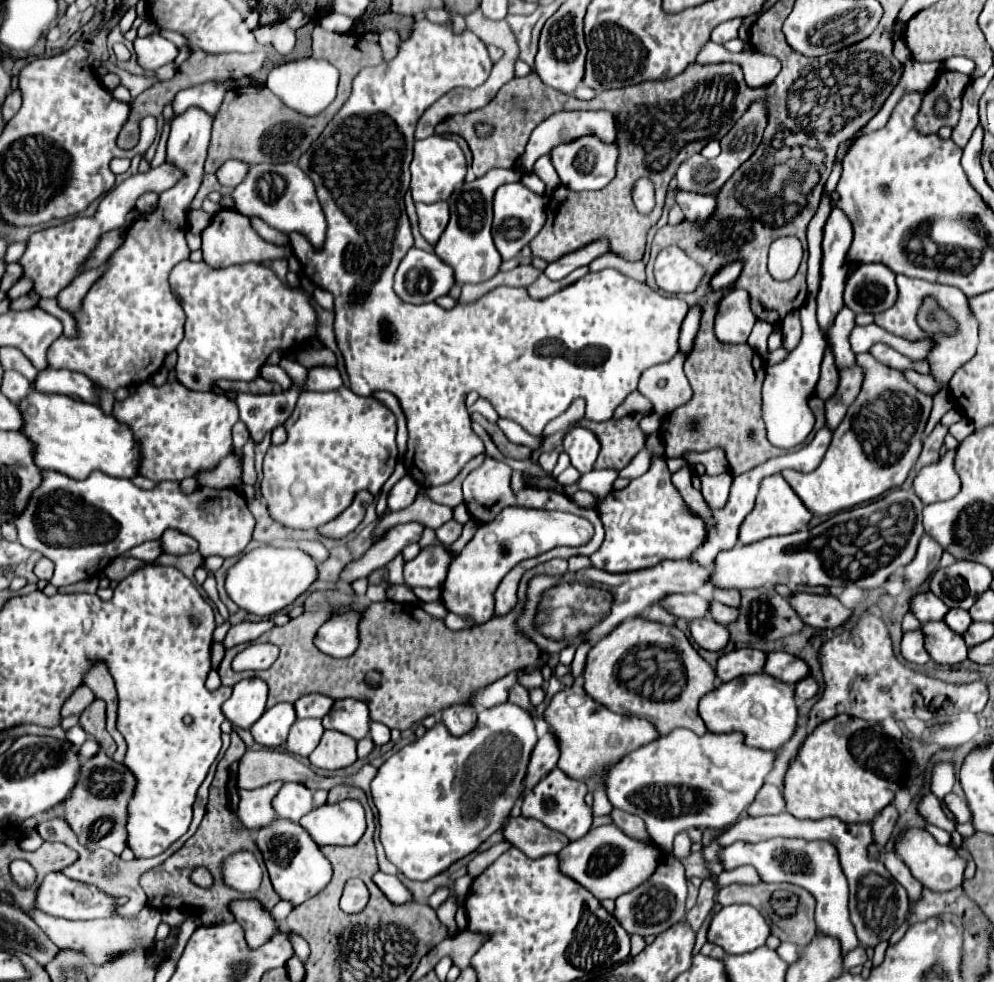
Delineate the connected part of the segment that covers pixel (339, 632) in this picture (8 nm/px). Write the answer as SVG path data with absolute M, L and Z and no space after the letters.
M341 613L333 615L333 619L325 621L313 643L317 649L331 657L349 657L357 649L357 621L361 613Z

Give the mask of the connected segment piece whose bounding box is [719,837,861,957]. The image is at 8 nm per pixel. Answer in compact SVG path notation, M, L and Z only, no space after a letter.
M781 837L761 841L761 843L737 841L729 847L723 847L719 857L727 871L735 869L739 865L753 865L757 869L757 873L761 875L761 879L767 883L783 883L783 881L789 883L791 881L791 883L807 889L817 901L817 911L815 911L817 933L839 939L843 957L851 949L861 945L855 935L853 923L849 919L847 879L843 875L841 863L839 863L837 849L829 841L805 841L805 839L781 839Z

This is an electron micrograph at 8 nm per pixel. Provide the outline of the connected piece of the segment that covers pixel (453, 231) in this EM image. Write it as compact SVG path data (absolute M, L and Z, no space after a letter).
M491 169L485 177L479 177L473 183L463 183L449 197L451 219L449 219L449 225L445 227L439 243L435 245L435 255L443 263L451 265L451 269L455 271L457 283L481 283L499 273L503 259L501 259L499 251L495 249L493 237L491 237L491 219L493 219L491 201L493 201L495 189L509 181L519 181L519 171Z

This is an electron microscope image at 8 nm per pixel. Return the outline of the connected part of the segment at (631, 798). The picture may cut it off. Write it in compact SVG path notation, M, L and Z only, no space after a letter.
M675 729L673 733L669 733L669 735L665 735L665 737L657 739L657 741L653 741L653 743L649 743L649 745L645 745L645 749L637 749L637 751L633 751L633 753L629 753L629 757L623 757L621 763L617 763L617 767L613 767L613 771L611 771L609 777L607 777L607 795L609 795L609 801L611 801L611 805L617 807L617 809L625 809L627 813L637 813L637 815L645 821L647 831L651 833L653 843L657 843L657 845L661 845L661 849L665 849L665 855L671 855L673 837L675 837L677 833L681 833L681 831L689 831L689 829L693 829L693 827L695 827L695 829L701 829L701 831L705 831L705 829L725 831L725 829L729 829L731 825L735 825L737 819L749 809L749 805L753 803L755 795L757 795L759 789L763 787L765 777L771 773L771 769L773 769L773 765L775 765L775 753L773 753L773 751L763 751L763 749L757 749L757 747L749 747L743 739L745 739L743 733L707 733L707 735L703 735L703 737L697 737L697 735L693 735L691 731Z

